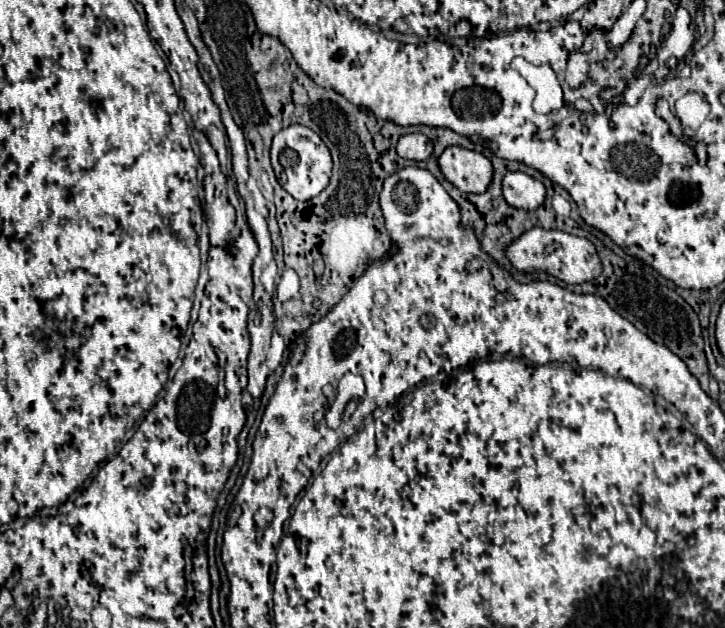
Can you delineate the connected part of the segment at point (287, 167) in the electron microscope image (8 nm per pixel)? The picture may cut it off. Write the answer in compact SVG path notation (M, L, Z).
M296 124L296 126L288 126L288 128L280 130L274 136L270 158L272 158L272 166L274 166L280 186L288 194L292 194L296 200L310 200L312 196L320 194L328 186L330 170L332 170L330 152L324 146L324 142L320 140L320 136L306 126Z

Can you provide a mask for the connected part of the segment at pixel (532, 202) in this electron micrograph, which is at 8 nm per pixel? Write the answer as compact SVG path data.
M508 172L502 180L502 194L510 206L520 210L534 210L544 202L546 188L540 180L524 172Z

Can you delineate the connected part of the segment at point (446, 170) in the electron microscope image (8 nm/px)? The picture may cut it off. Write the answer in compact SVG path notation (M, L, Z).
M446 148L438 158L438 166L460 192L484 192L492 180L490 160L468 148Z

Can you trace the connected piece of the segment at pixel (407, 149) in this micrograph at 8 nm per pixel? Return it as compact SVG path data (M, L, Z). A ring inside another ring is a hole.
M406 134L398 140L396 150L402 158L410 160L426 160L432 154L432 142L424 134Z

